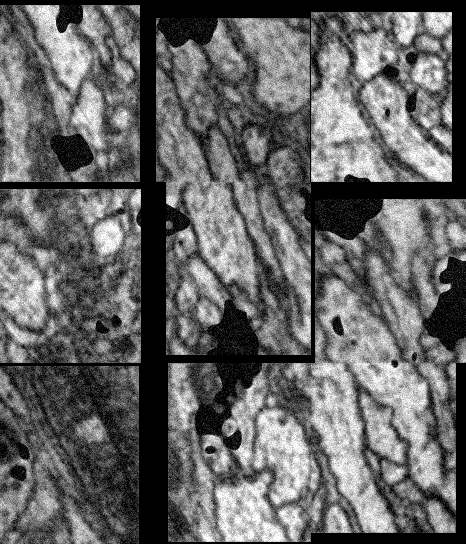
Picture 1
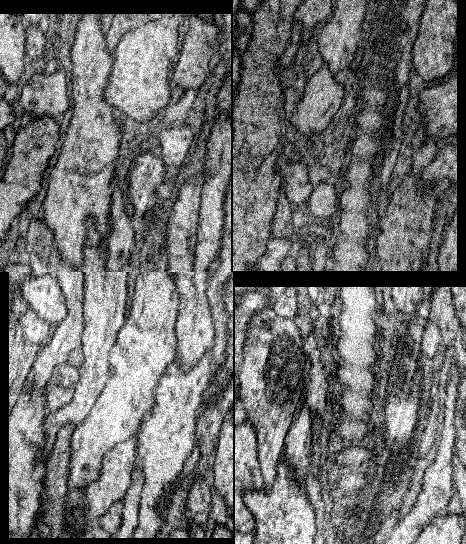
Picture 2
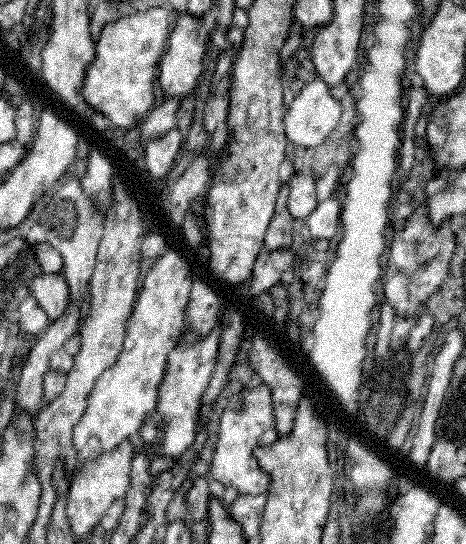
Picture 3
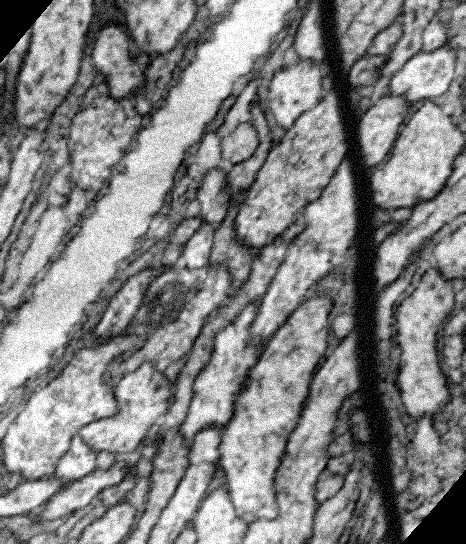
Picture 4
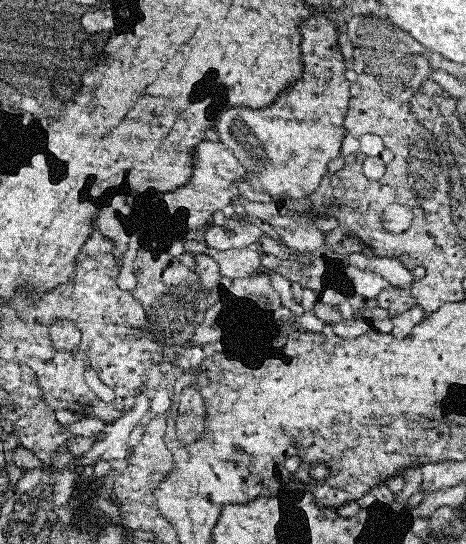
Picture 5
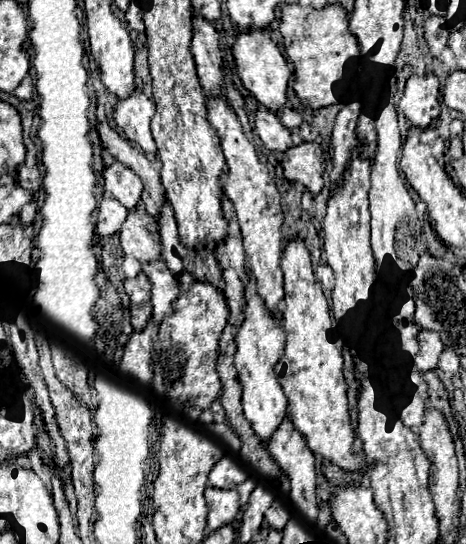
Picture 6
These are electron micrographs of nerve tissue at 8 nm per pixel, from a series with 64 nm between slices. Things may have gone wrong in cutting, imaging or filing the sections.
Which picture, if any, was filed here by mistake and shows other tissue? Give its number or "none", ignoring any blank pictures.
5

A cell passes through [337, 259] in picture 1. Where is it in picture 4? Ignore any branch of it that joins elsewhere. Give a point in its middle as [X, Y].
[342, 325]

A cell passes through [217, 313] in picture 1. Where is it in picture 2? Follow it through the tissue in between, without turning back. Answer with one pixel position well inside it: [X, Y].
[286, 305]

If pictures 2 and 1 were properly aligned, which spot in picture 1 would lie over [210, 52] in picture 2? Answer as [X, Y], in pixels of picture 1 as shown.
[202, 49]

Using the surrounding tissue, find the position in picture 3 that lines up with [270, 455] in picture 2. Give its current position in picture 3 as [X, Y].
[287, 414]

